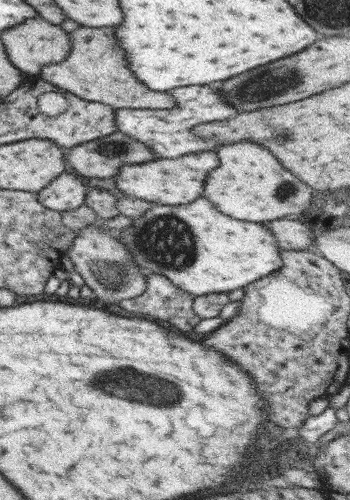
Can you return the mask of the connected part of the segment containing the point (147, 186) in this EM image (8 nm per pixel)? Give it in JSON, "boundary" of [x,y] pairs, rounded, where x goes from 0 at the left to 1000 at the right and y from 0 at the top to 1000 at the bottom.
{"boundary":[[[563,302],[494,318],[437,318],[414,326],[354,330],[329,348],[329,374],[369,396],[400,398],[434,410],[503,412],[543,406],[574,390],[580,350],[620,334],[620,314],[609,302]]]}

